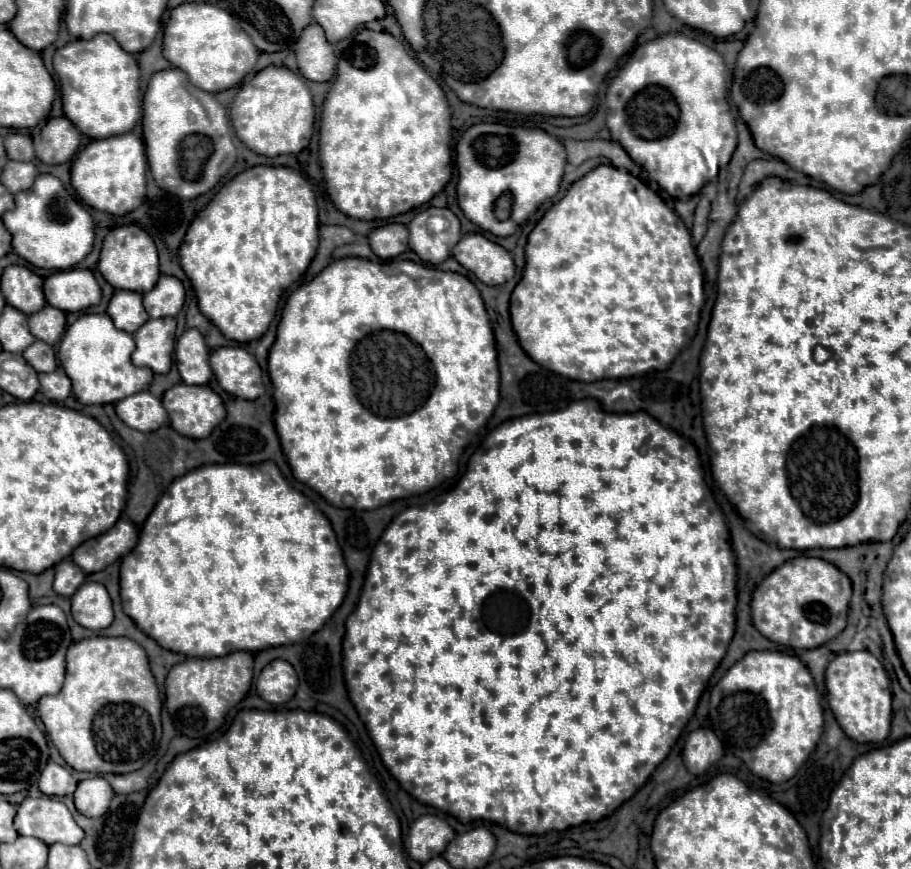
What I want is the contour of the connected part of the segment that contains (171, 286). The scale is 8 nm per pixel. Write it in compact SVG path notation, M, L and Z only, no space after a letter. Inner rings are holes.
M161 276L155 288L143 294L143 306L151 318L175 318L185 302L183 284L175 276Z

